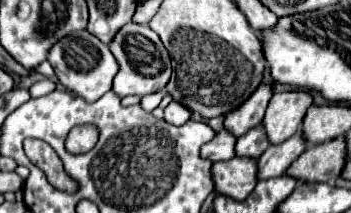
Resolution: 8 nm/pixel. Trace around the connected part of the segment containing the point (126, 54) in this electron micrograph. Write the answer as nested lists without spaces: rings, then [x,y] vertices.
[[[135,22],[125,24],[117,32],[113,42],[109,44],[109,50],[113,52],[113,56],[119,62],[119,72],[113,80],[113,92],[117,96],[121,96],[121,98],[129,96],[129,94],[147,96],[147,94],[153,94],[167,86],[167,82],[171,78],[171,58],[165,50],[161,38],[149,26],[135,24]]]

